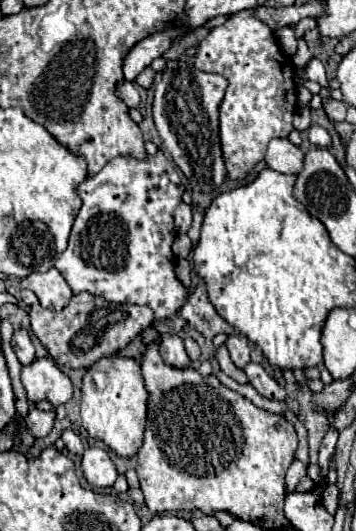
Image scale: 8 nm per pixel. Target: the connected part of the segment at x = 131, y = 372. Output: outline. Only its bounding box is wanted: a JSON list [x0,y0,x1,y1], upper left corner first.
[81,355,149,457]

